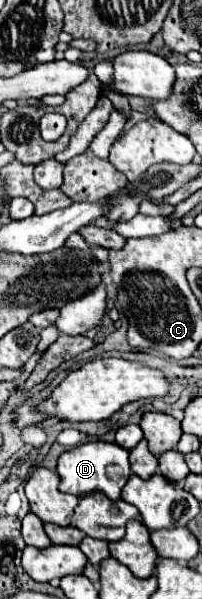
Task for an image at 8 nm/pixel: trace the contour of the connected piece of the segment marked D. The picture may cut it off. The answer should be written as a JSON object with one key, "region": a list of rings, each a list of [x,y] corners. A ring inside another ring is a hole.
{"region":[[[88,442],[80,444],[72,450],[66,450],[58,458],[58,468],[60,476],[60,492],[74,494],[78,498],[90,494],[90,492],[104,492],[110,500],[118,500],[122,486],[130,478],[130,464],[128,464],[128,450],[122,450],[118,444],[108,444],[108,442]]]}

